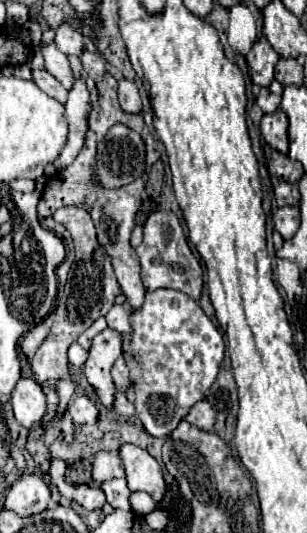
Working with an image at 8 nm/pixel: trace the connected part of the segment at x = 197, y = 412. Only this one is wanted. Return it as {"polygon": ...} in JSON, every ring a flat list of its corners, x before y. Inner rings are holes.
{"polygon":[[200,400,200,402,196,402,196,406,192,406,192,410,186,414,184,420,200,430,210,432,214,426,214,420,216,420,216,412,212,410,212,406,206,400]]}

